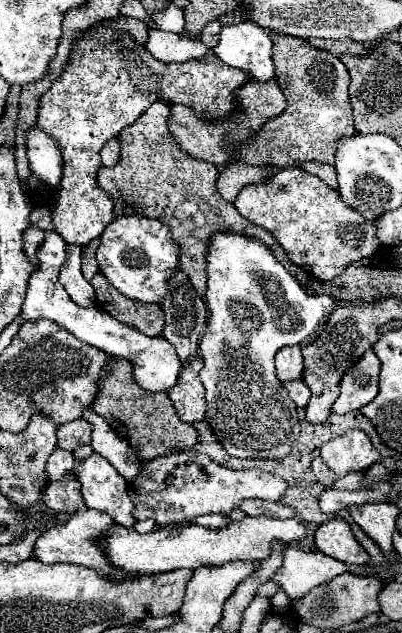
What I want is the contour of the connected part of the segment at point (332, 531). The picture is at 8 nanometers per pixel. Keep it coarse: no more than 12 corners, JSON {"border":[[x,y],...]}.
{"border":[[334,517],[320,525],[314,545],[348,565],[366,565],[370,555]]}

